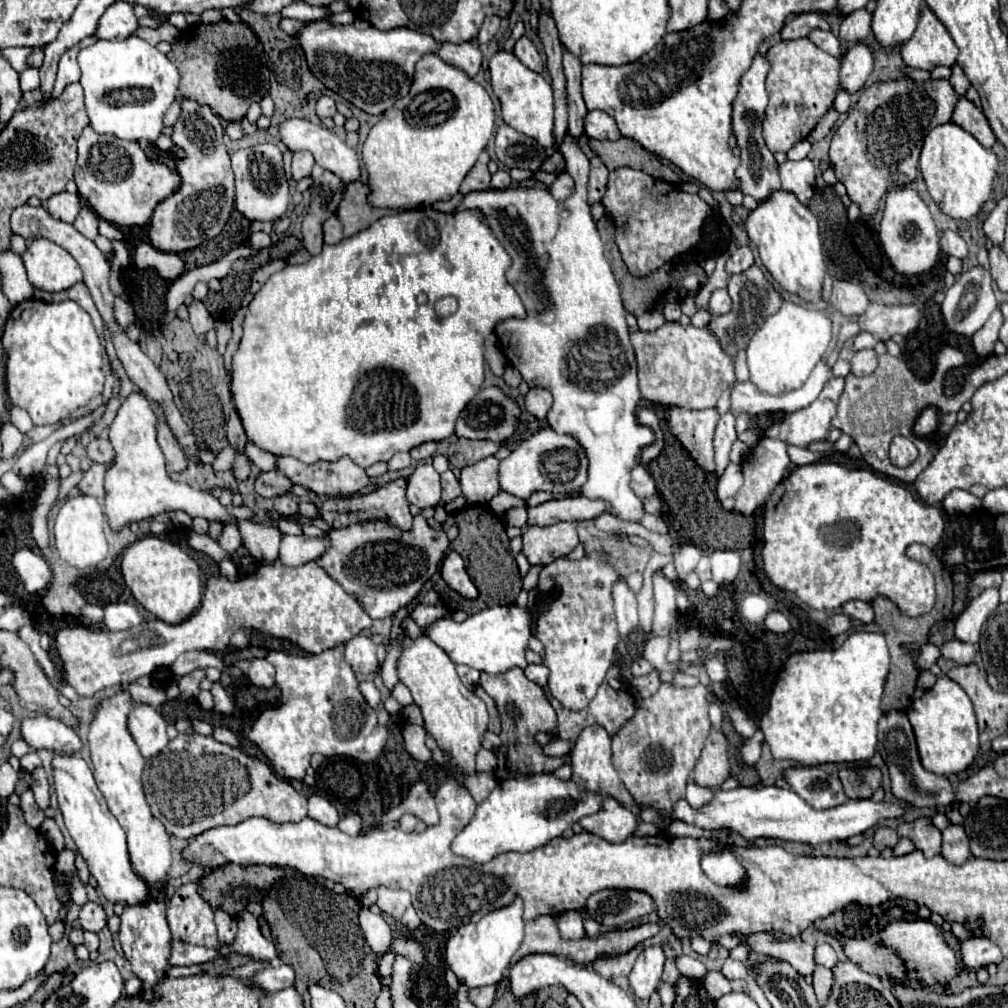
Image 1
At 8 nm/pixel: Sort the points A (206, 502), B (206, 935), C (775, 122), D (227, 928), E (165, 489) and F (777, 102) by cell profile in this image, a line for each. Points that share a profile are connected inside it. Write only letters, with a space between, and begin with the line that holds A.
A E
B
C F
D

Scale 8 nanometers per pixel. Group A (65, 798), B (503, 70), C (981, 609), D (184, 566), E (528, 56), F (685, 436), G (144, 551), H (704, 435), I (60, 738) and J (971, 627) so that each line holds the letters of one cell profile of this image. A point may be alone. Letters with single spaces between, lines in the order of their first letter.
A
B
C J
D G
E
F H
I

